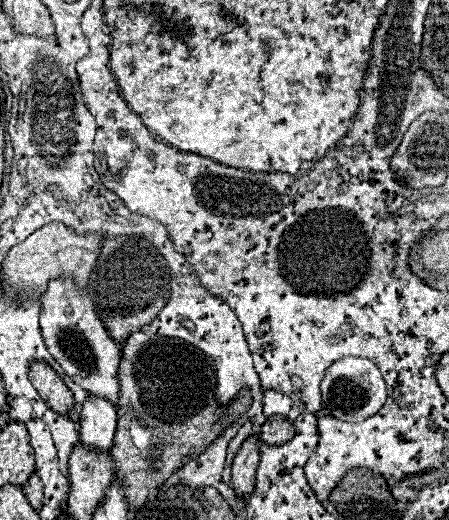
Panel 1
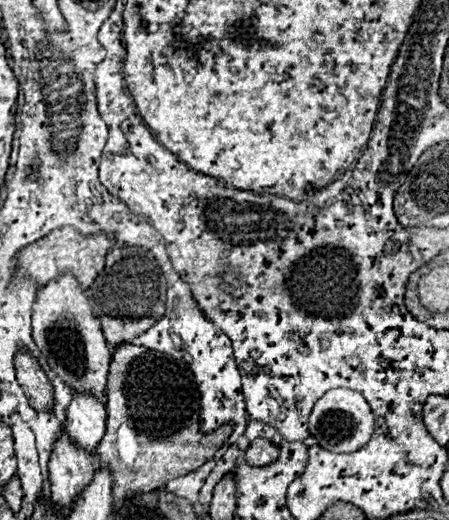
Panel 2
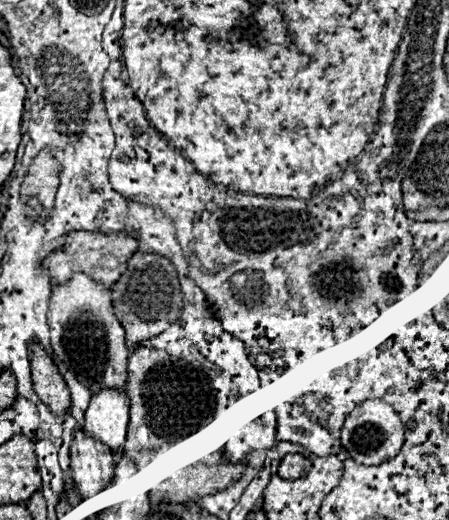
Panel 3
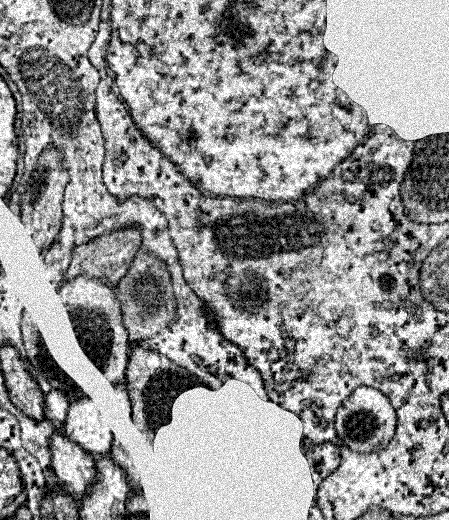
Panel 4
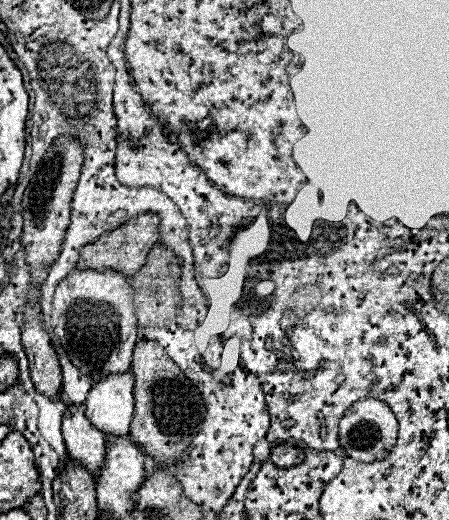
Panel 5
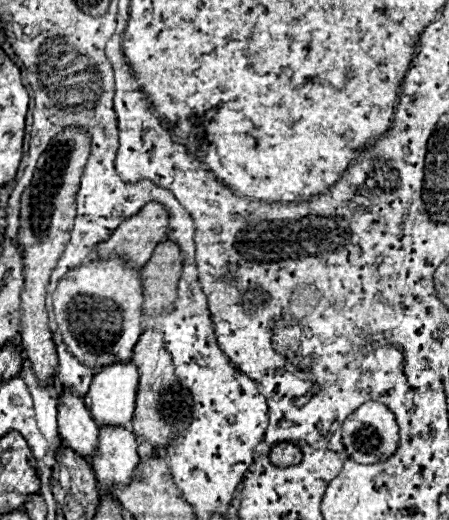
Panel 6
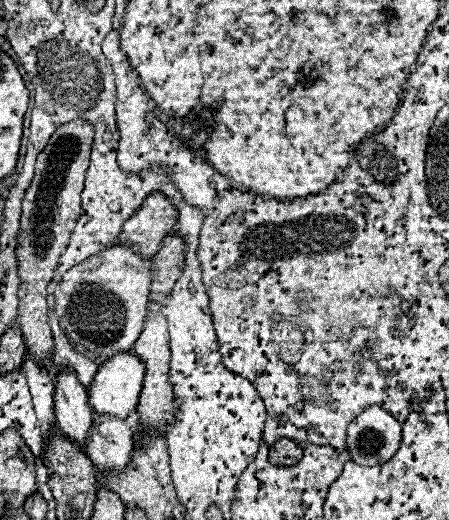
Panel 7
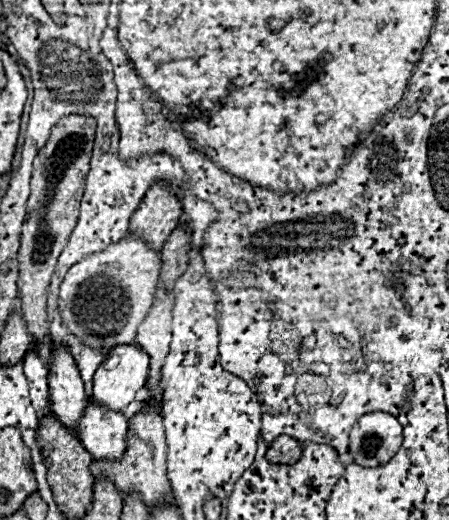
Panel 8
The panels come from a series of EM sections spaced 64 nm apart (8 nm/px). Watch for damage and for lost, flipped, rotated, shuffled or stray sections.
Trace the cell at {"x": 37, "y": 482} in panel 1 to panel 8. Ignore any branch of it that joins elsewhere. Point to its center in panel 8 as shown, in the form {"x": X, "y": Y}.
{"x": 36, "y": 509}

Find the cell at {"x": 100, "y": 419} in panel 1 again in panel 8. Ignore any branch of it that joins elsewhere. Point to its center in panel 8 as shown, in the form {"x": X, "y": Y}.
{"x": 116, "y": 383}

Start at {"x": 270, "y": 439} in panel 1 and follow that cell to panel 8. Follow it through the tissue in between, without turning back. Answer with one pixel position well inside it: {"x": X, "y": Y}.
{"x": 284, "y": 451}

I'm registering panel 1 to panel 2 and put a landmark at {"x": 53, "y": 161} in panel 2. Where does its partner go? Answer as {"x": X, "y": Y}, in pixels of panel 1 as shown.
{"x": 45, "y": 155}

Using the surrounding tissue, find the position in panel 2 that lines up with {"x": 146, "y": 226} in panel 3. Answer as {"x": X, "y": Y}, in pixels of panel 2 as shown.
{"x": 132, "y": 217}

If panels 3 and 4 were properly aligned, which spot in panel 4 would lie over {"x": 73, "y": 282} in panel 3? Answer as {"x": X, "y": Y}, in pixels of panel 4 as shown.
{"x": 74, "y": 290}

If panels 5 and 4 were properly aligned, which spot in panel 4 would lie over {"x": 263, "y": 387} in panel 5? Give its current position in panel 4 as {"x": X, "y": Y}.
{"x": 262, "y": 382}

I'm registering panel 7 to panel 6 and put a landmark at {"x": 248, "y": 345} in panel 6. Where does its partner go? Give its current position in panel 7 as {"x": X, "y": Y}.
{"x": 248, "y": 345}

